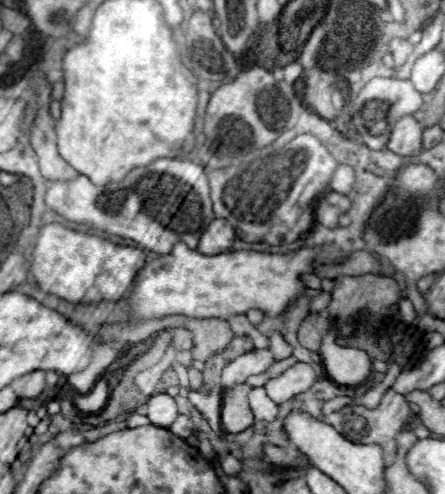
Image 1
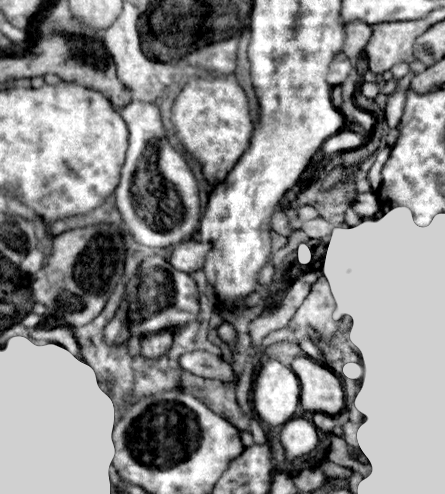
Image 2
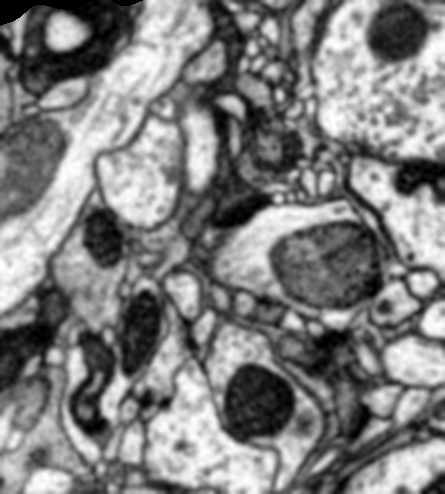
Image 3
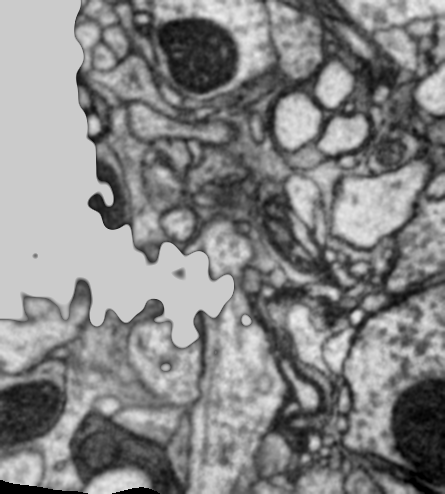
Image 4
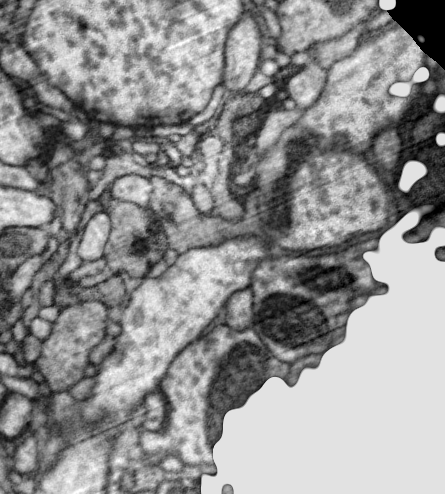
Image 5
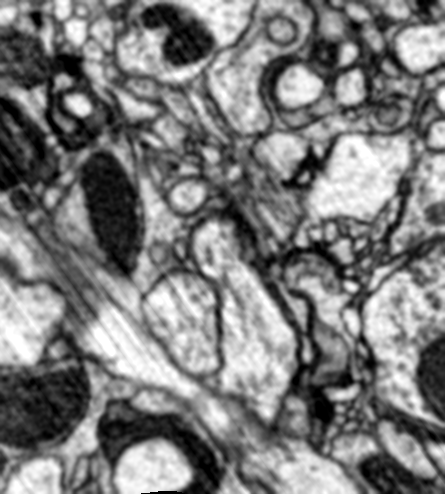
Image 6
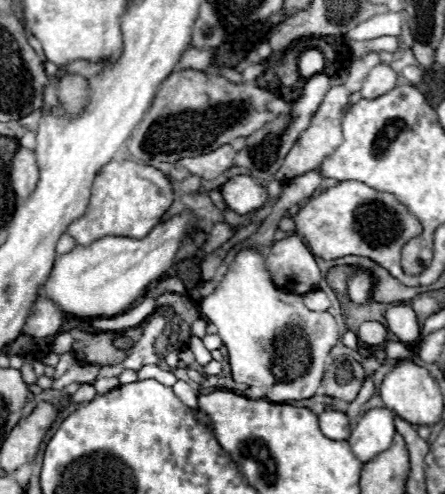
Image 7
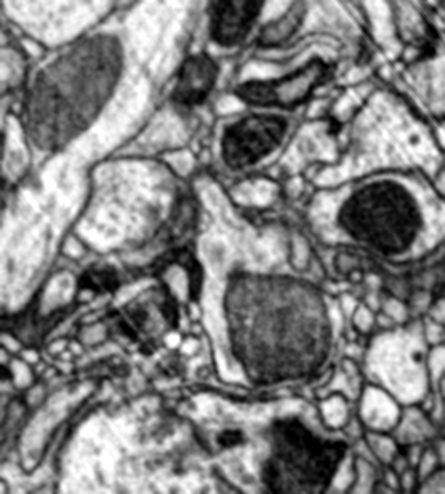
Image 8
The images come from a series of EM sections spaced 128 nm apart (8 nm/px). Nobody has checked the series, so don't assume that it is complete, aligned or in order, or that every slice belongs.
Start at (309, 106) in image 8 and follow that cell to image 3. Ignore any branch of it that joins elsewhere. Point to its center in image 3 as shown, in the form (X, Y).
(129, 411)

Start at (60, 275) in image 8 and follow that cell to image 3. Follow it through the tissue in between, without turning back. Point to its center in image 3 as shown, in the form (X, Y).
(205, 70)

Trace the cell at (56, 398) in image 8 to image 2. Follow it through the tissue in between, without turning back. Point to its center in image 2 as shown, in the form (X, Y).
(433, 46)

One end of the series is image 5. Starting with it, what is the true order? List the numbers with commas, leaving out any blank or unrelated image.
5, 1, 2, 4, 6, 7, 3, 8

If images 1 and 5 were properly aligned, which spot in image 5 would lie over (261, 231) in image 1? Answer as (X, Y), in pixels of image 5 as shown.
(210, 348)

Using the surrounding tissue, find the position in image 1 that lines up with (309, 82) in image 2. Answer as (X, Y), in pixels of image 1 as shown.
(41, 349)

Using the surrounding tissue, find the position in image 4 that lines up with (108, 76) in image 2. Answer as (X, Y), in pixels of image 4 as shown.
(59, 382)

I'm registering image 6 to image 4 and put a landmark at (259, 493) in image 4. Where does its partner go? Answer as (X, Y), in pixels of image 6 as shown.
(292, 461)

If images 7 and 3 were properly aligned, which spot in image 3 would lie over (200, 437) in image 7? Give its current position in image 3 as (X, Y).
(387, 152)

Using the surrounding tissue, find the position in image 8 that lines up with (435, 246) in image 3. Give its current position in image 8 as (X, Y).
(305, 444)

